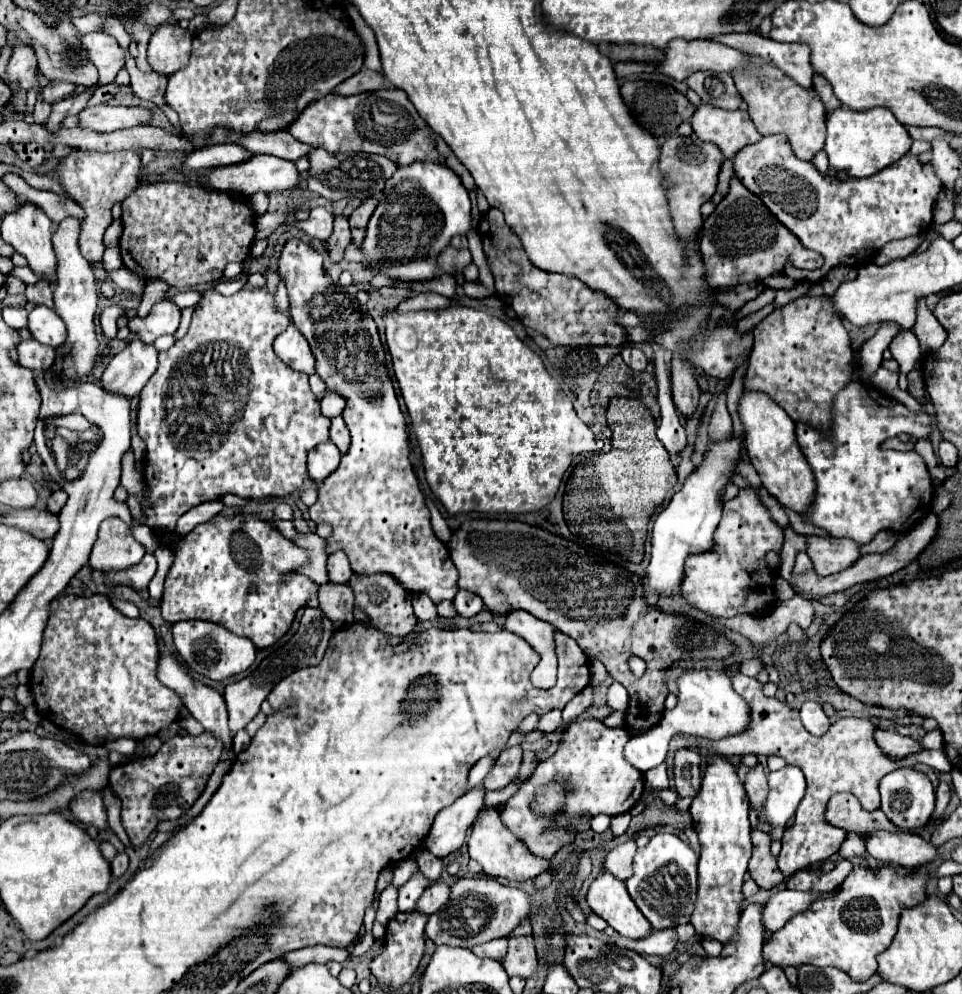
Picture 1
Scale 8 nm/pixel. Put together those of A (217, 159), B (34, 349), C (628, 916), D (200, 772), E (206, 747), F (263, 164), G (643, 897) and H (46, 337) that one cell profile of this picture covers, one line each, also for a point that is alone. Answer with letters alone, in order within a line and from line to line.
A
B
C
D E
F
G
H

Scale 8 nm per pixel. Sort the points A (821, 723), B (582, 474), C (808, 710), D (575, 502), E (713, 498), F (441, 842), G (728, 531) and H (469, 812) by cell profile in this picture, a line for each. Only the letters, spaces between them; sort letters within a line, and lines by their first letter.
A C
B D
E
F H
G

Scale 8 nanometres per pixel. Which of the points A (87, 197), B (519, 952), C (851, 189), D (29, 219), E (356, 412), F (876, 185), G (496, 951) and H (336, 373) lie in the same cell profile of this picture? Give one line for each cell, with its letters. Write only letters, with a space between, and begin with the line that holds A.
A
B
C F
D
E H
G

